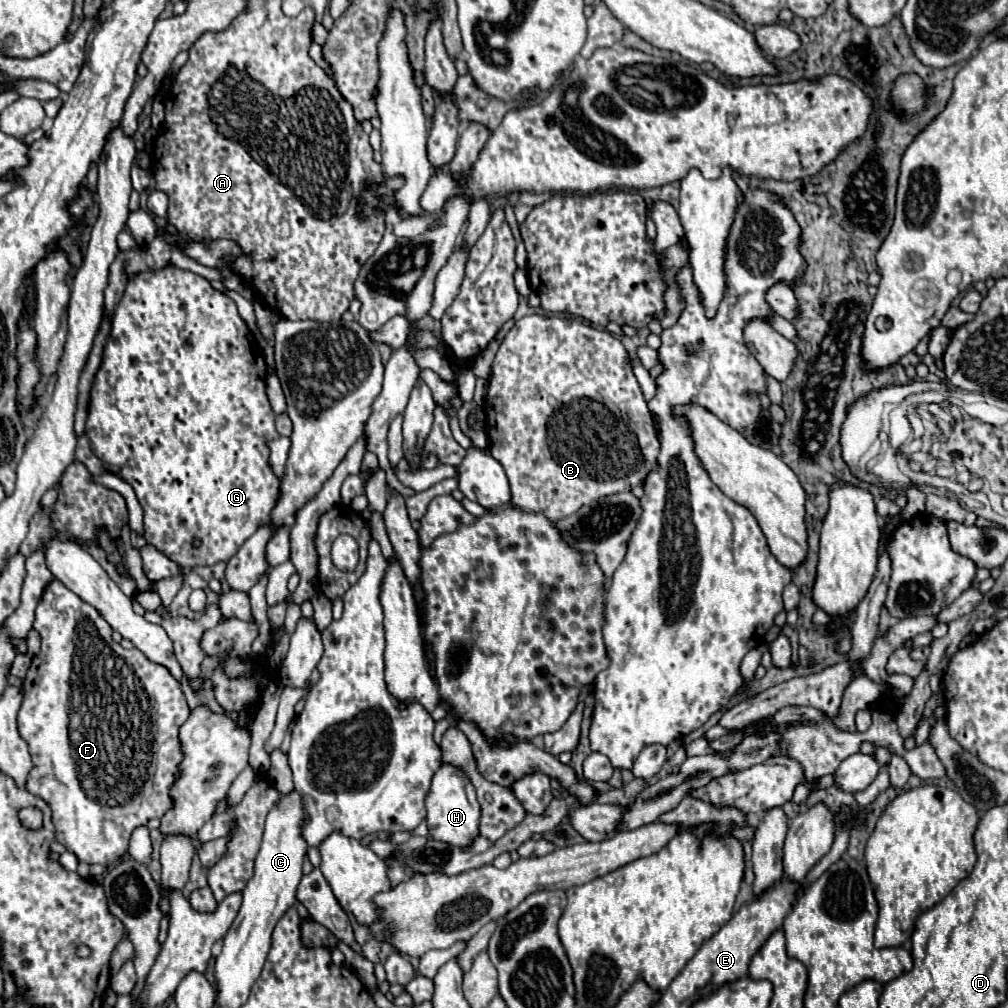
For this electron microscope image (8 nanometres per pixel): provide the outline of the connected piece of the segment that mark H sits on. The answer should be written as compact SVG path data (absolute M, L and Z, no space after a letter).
M444 764L438 768L438 772L432 778L430 794L426 798L426 810L428 810L428 816L426 816L428 830L434 840L440 840L464 850L472 846L474 838L478 836L480 804L476 802L476 792L472 790L472 784L468 782L468 778L464 778L464 774L460 774L460 770Z

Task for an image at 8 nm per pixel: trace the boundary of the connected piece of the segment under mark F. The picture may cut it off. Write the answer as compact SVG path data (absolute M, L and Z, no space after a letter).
M50 580L36 610L34 610L34 628L40 632L42 638L42 650L36 658L32 658L32 664L28 668L28 674L22 682L22 708L18 712L18 732L20 736L28 742L30 754L34 768L28 776L26 790L34 794L36 798L42 798L50 810L52 810L52 824L56 828L56 840L72 854L76 854L78 862L86 864L102 864L110 866L118 862L126 850L128 850L128 840L130 834L136 826L146 824L150 818L162 818L170 808L172 808L172 798L168 798L168 786L172 786L172 778L176 778L176 770L180 764L180 740L178 740L178 730L186 722L190 710L184 700L180 682L170 674L170 670L162 664L156 664L148 660L140 650L126 650L118 642L112 640L112 628L110 624L102 618L102 614L84 602L80 596L76 596L72 590L68 590L60 580Z

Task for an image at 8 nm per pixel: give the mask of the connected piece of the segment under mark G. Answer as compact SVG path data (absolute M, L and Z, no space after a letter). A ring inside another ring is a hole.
M174 266L140 272L134 280L130 280L122 300L114 310L112 330L108 336L108 352L104 348L102 366L96 372L90 390L86 436L90 440L94 456L102 462L102 466L134 488L134 494L144 510L144 538L148 544L152 544L164 556L168 556L184 568L228 562L228 558L232 558L232 554L236 554L236 550L256 532L256 522L260 522L260 518L268 518L268 510L272 510L272 498L276 498L276 490L280 486L278 476L272 472L268 464L270 448L264 444L266 440L278 438L274 426L274 412L266 396L266 362L262 348L254 340L246 322L240 318L236 302L212 288L212 284L206 278L190 270L178 270ZM192 538L200 538L202 546L194 548Z

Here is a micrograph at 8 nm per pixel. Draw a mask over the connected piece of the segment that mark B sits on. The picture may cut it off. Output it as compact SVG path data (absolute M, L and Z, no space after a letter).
M532 314L532 316L524 316L518 322L514 322L514 326L504 336L504 340L496 352L496 358L492 362L492 374L488 378L488 396L484 402L484 412L486 412L484 430L488 434L488 442L490 442L490 454L506 470L506 476L510 482L510 492L512 492L512 502L516 506L520 506L522 510L540 510L540 512L548 514L548 520L552 520L552 522L558 522L560 518L574 514L580 506L586 506L602 496L626 492L626 490L632 490L634 486L644 484L646 476L658 468L660 444L658 444L656 428L650 418L650 410L648 410L648 404L644 402L638 380L632 372L632 364L628 360L626 348L622 346L622 342L616 336L612 336L604 330L596 330L588 324L582 324L580 320L574 320L574 318L560 318L560 316L550 318L550 316Z

